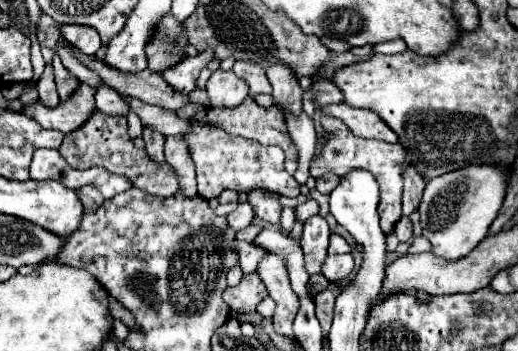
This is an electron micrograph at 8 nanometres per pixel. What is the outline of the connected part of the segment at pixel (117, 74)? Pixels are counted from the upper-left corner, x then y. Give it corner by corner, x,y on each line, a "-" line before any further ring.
74,50
74,54
80,58
80,62
84,66
98,72
106,86
116,88
120,94
140,98
146,104
158,106
162,110
170,110
174,114
180,112
186,104
190,104
188,96
172,90
172,86
168,86
168,82
164,82
164,78
160,78
160,74
154,74
150,70
142,70
138,74
122,74
120,70
104,66
102,60
94,60
92,56
84,56
78,50

